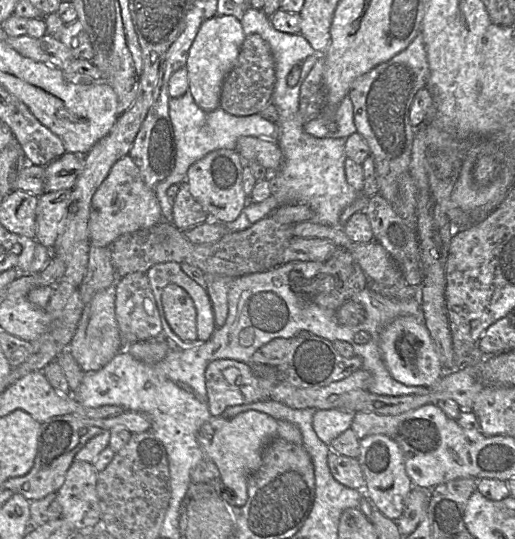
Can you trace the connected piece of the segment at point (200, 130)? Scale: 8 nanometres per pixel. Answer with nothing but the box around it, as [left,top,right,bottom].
[154,93,278,223]

